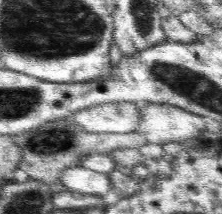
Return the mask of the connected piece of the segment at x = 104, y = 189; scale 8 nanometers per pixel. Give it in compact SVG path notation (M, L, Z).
M80 165L65 169L56 178L66 187L82 194L104 196L112 189L112 180L107 173L100 173Z

